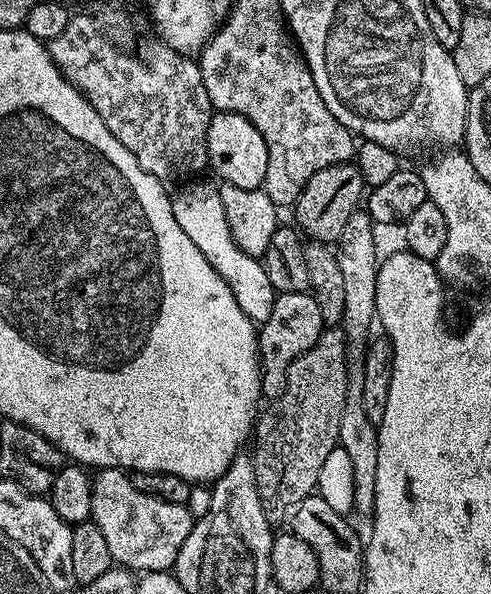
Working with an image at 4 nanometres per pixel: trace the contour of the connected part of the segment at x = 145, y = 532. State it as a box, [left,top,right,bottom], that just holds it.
[90,468,193,572]

